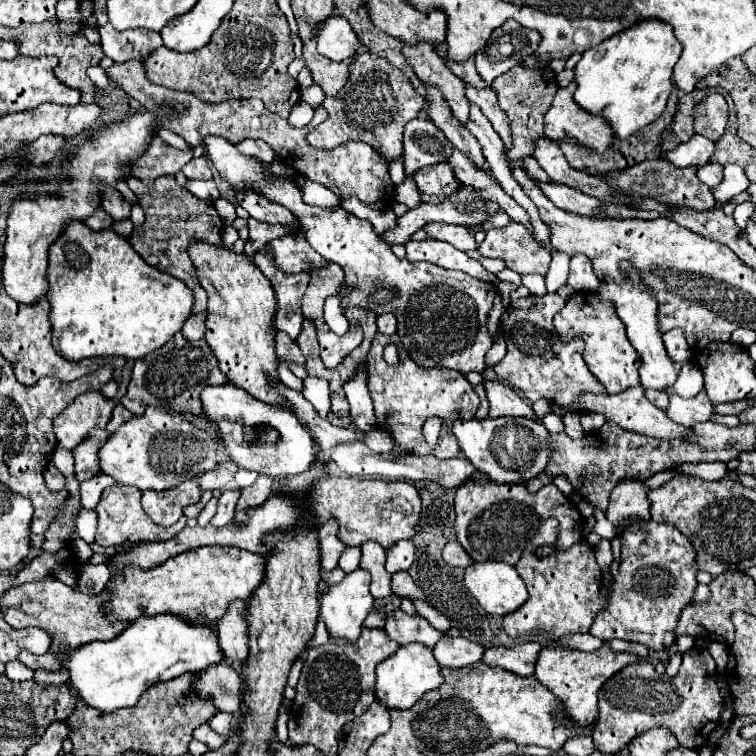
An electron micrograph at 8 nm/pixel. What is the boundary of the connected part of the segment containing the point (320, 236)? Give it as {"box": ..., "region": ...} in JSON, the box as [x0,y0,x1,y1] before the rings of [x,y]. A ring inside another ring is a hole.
{"box":[257,180,497,374],"region":[[[263,180],[257,184],[257,190],[261,194],[267,194],[273,202],[283,204],[285,208],[289,208],[299,224],[303,226],[305,238],[309,240],[309,244],[313,246],[313,250],[317,250],[323,258],[339,264],[345,270],[345,284],[343,288],[352,288],[352,293],[343,298],[341,303],[342,311],[345,312],[347,306],[355,305],[366,310],[371,310],[375,314],[383,314],[383,312],[391,312],[397,316],[397,334],[403,342],[403,346],[407,348],[409,356],[425,368],[449,368],[449,370],[457,370],[461,374],[467,372],[483,372],[485,370],[485,354],[487,350],[493,346],[493,340],[487,332],[487,318],[489,318],[489,310],[493,306],[493,298],[497,296],[497,288],[489,282],[471,278],[469,274],[461,272],[461,270],[445,270],[437,264],[431,262],[409,262],[409,260],[399,260],[391,248],[385,242],[379,242],[379,236],[373,230],[373,224],[367,220],[359,220],[353,214],[345,212],[343,208],[337,210],[321,210],[317,206],[309,206],[301,200],[301,190],[295,182],[291,180]],[[375,286],[391,286],[397,288],[397,296],[391,298],[385,304],[375,304],[369,302],[369,294],[371,290],[375,290]]]}

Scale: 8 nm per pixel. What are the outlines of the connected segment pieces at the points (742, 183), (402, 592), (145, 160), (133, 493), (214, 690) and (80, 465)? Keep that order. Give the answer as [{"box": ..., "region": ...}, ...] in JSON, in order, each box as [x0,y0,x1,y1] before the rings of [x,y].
[{"box":[713,166,749,204],"region":[[[725,166],[723,182],[713,190],[713,194],[715,194],[717,202],[721,204],[721,200],[733,198],[735,194],[746,191],[748,186],[749,180],[739,166]]]},{"box":[391,572,427,602],"region":[[[397,572],[397,574],[393,574],[391,582],[393,582],[391,584],[393,594],[397,594],[397,596],[409,596],[409,598],[419,598],[419,600],[427,602],[427,596],[423,596],[423,592],[419,592],[419,588],[415,586],[413,578],[409,576],[409,572]]]},{"box":[131,136,193,186],"region":[[[159,136],[153,138],[149,150],[131,164],[131,174],[143,184],[151,186],[159,176],[177,174],[193,158],[193,148],[177,150],[163,142]]]},{"box":[95,484,187,546],"region":[[[119,484],[103,490],[95,512],[99,516],[99,528],[97,528],[97,538],[95,538],[99,546],[115,546],[123,542],[163,542],[163,540],[173,538],[177,532],[181,532],[187,522],[187,518],[181,516],[181,520],[175,522],[171,528],[157,526],[141,508],[141,492],[131,486],[119,486]]]},{"box":[193,662,243,712],"region":[[[221,662],[219,666],[209,666],[199,674],[201,678],[193,684],[193,690],[199,696],[213,696],[213,702],[221,712],[239,712],[243,682],[235,668]]]},{"box":[73,428,109,482],"region":[[[95,428],[73,450],[73,456],[75,456],[75,476],[77,476],[79,482],[91,480],[95,474],[99,474],[97,452],[99,452],[99,446],[103,446],[103,440],[107,440],[107,438],[109,438],[109,432],[107,430]]]}]

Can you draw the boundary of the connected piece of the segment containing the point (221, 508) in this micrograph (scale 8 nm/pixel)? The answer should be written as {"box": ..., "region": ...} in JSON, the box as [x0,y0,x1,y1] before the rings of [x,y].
{"box":[211,490,239,528],"region":[[[239,490],[233,492],[223,492],[219,502],[217,502],[217,514],[211,518],[211,526],[213,528],[223,528],[225,524],[229,524],[229,518],[235,514],[235,504],[239,500]]]}

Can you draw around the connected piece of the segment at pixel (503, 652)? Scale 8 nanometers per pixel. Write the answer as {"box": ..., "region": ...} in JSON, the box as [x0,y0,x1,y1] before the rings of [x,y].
{"box":[481,642,541,676],"region":[[[525,642],[513,648],[487,648],[481,662],[487,666],[499,666],[519,676],[531,676],[535,670],[535,658],[541,646],[537,642]]]}

